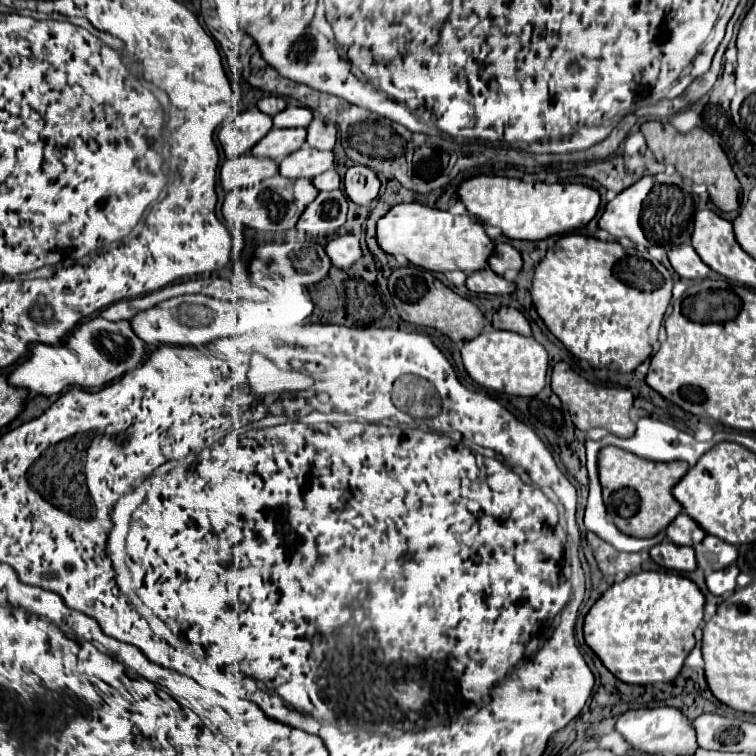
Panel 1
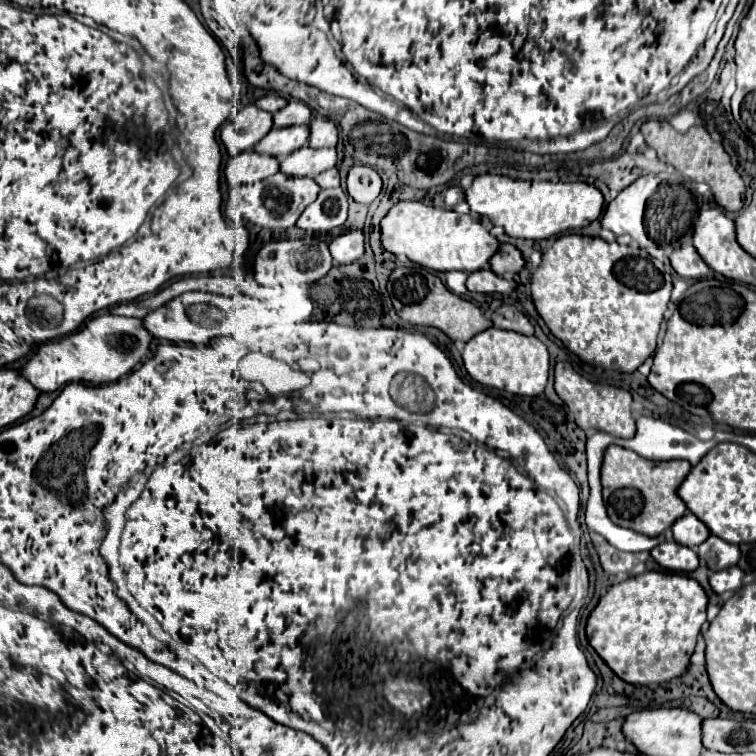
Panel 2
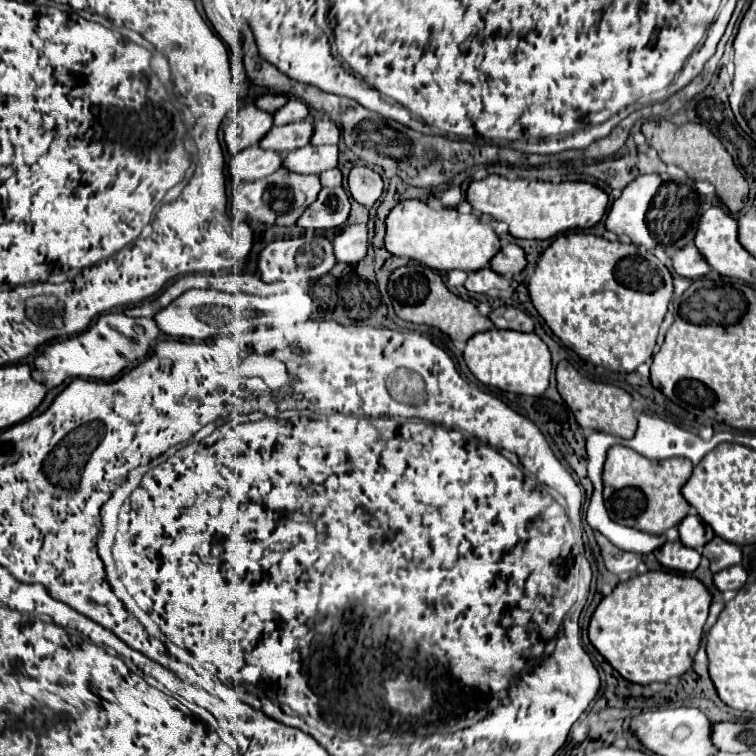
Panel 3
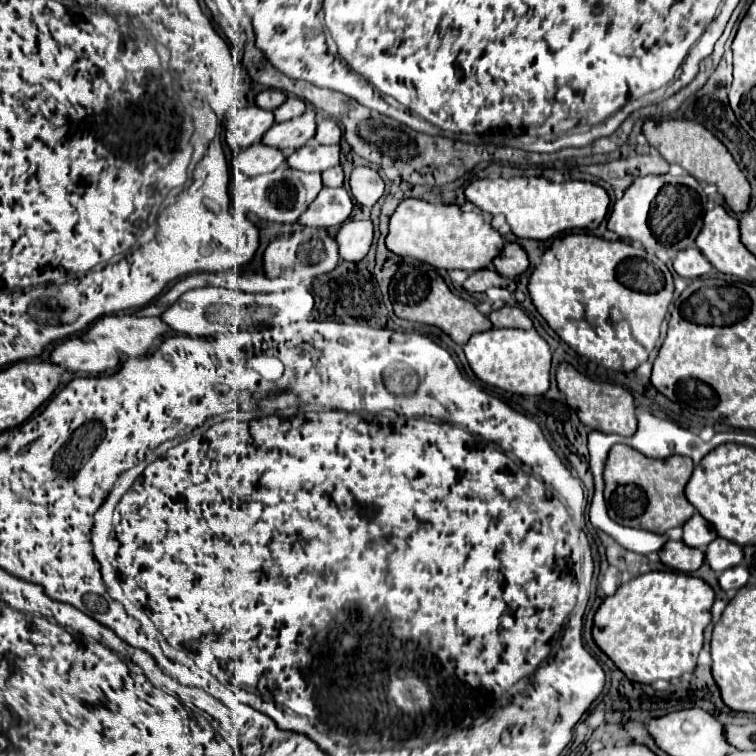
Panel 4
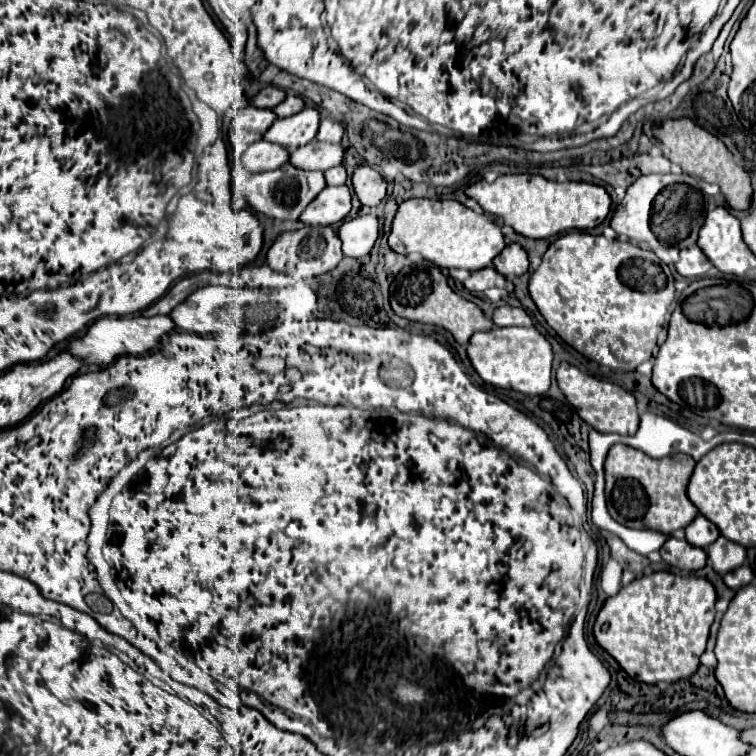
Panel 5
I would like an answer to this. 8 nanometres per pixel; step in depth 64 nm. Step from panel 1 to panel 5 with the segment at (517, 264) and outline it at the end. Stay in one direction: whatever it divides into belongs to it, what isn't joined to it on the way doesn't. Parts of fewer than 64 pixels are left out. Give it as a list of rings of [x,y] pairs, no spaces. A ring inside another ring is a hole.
[[[508,244],[494,260],[496,270],[506,278],[516,278],[528,272],[528,256],[520,244]]]

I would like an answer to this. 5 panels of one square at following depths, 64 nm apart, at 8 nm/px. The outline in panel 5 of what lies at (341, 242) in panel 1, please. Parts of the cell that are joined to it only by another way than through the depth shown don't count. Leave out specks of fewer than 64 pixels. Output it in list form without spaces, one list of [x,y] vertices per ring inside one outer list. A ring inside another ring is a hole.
[[[376,212],[346,220],[338,230],[344,256],[350,258],[366,256],[372,250],[374,242],[378,240],[378,232],[380,232],[380,222]]]

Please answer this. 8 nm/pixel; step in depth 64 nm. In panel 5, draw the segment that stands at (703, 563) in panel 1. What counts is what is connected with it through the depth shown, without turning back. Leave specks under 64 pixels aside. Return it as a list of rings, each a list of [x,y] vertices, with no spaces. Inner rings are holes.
[[[720,536],[714,544],[710,544],[706,548],[706,554],[708,554],[712,568],[720,576],[724,576],[726,572],[730,572],[730,570],[734,570],[746,562],[746,548],[742,548],[736,542],[726,540],[724,536]]]

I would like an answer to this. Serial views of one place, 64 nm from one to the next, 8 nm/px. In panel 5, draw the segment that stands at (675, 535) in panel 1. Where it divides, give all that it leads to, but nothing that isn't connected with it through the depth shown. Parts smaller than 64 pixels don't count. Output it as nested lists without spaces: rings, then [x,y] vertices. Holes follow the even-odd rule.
[[[698,514],[688,526],[686,526],[686,540],[692,544],[692,546],[698,546],[698,548],[706,548],[710,546],[712,542],[716,542],[716,538],[720,536],[716,524],[712,524],[710,520],[706,520],[702,514]]]

